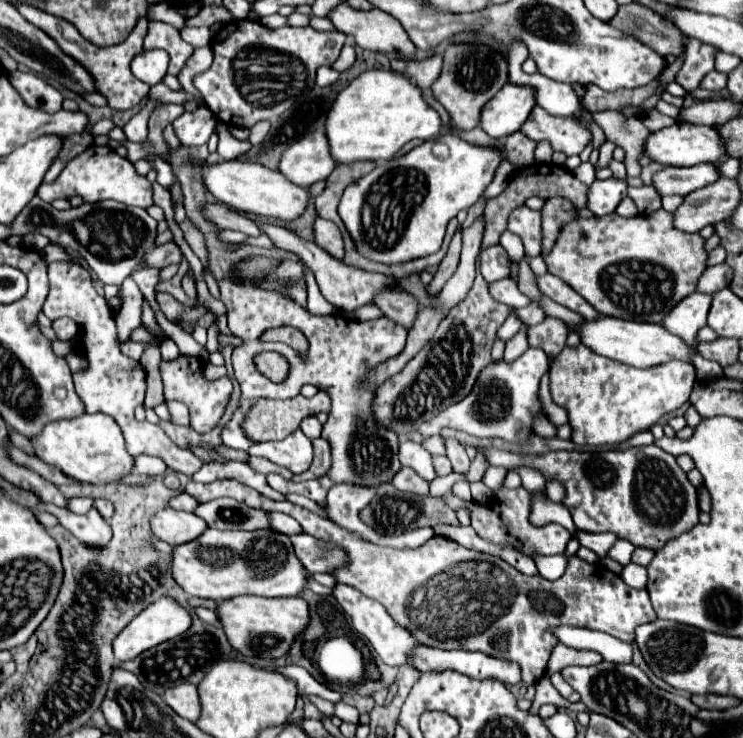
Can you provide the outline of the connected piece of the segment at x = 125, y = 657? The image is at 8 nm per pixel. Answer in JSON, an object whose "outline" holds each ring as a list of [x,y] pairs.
{"outline":[[[161,597],[159,601],[151,603],[149,607],[145,607],[113,641],[113,651],[115,651],[115,659],[117,661],[129,661],[133,657],[137,657],[139,653],[169,641],[177,635],[183,635],[191,625],[191,613],[187,609],[183,609],[177,601],[169,599],[169,597]]]}

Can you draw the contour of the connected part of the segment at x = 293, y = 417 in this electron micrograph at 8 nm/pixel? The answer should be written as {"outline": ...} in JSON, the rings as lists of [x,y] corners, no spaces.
{"outline":[[[319,391],[315,397],[311,399],[305,399],[303,395],[297,395],[293,399],[285,399],[285,401],[279,401],[279,399],[259,399],[253,403],[253,407],[247,411],[243,423],[241,423],[241,429],[245,433],[245,437],[253,443],[261,443],[261,441],[279,441],[279,439],[285,439],[289,433],[293,433],[299,423],[305,419],[305,417],[311,417],[311,415],[317,415],[319,411],[329,411],[329,395],[325,391]]]}

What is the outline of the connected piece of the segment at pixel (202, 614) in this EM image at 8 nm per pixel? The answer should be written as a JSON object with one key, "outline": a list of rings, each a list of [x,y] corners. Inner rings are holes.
{"outline":[[[193,607],[193,615],[197,615],[201,621],[207,621],[207,623],[213,623],[213,625],[219,625],[219,619],[217,619],[217,613],[213,609],[205,609],[205,607]]]}

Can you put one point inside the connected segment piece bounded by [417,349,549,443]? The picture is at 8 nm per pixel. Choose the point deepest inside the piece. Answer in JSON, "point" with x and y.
{"point":[502,404]}

